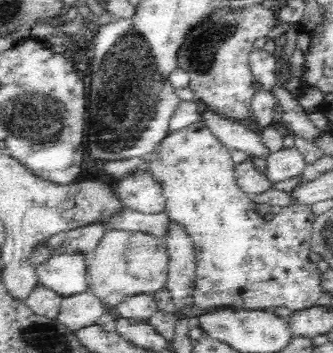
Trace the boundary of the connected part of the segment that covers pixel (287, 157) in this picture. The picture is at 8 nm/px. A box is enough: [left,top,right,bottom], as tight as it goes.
[265,147,308,183]

